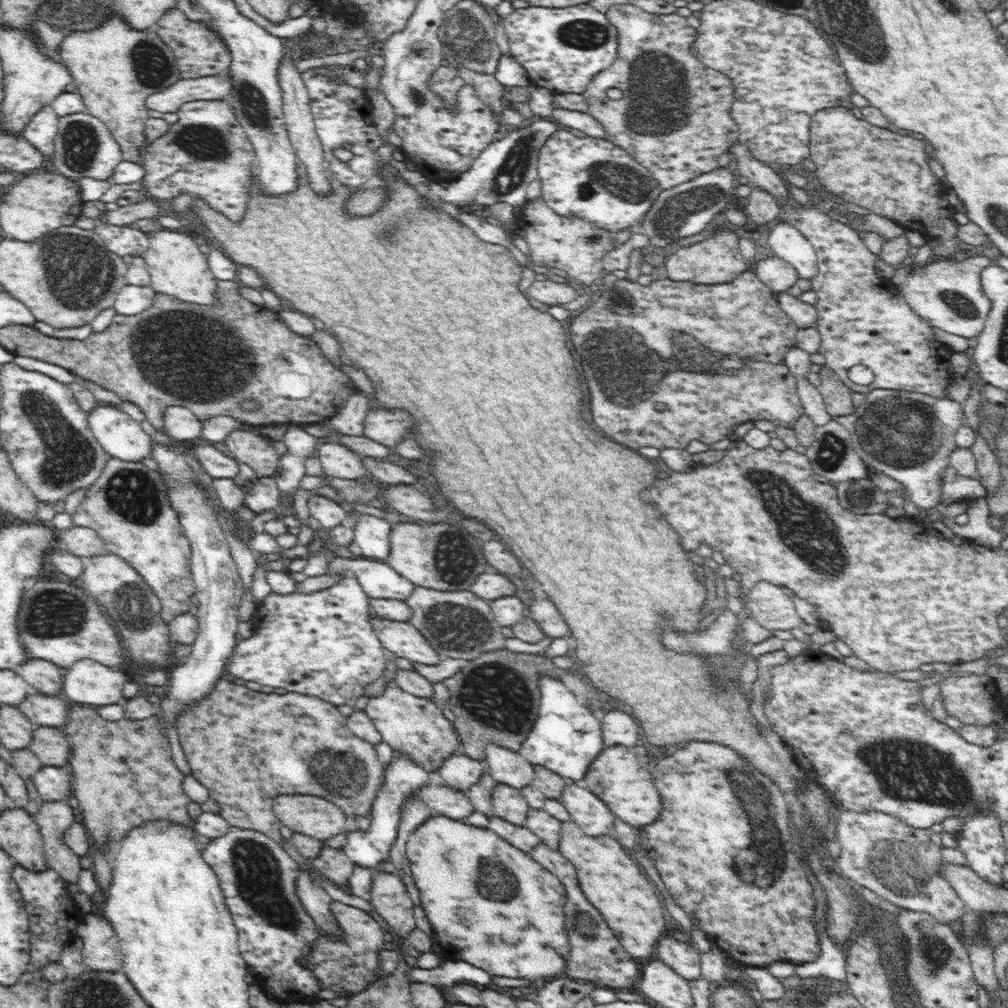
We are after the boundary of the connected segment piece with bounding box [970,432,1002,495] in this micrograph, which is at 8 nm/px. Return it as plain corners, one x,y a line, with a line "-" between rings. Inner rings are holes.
979,432
976,434
977,438
971,444
970,449
976,461
980,484
989,495
995,493
1002,486
1002,472
1000,471
1000,463
996,461
996,455
992,453
982,434

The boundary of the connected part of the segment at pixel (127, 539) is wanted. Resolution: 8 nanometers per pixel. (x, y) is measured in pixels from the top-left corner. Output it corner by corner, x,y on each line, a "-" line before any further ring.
110,456
101,475
86,488
86,496
71,516
73,525
91,528
104,541
108,552
123,558
135,568
154,594
160,599
160,617
168,623
179,614
190,610
190,596
193,592
191,578
191,546
176,511
168,501
168,487
164,485
158,471
141,462
128,462

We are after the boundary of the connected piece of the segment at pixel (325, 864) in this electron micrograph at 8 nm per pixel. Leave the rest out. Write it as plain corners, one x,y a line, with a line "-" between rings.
322,846
320,856
312,860
314,868
329,879
336,886
346,884
353,874
355,864
348,858
344,850
334,850
330,846

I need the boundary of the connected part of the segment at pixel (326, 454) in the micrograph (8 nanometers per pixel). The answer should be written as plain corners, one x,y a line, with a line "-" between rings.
332,440
321,441
316,448
316,456
328,478
360,480
367,472
358,455

